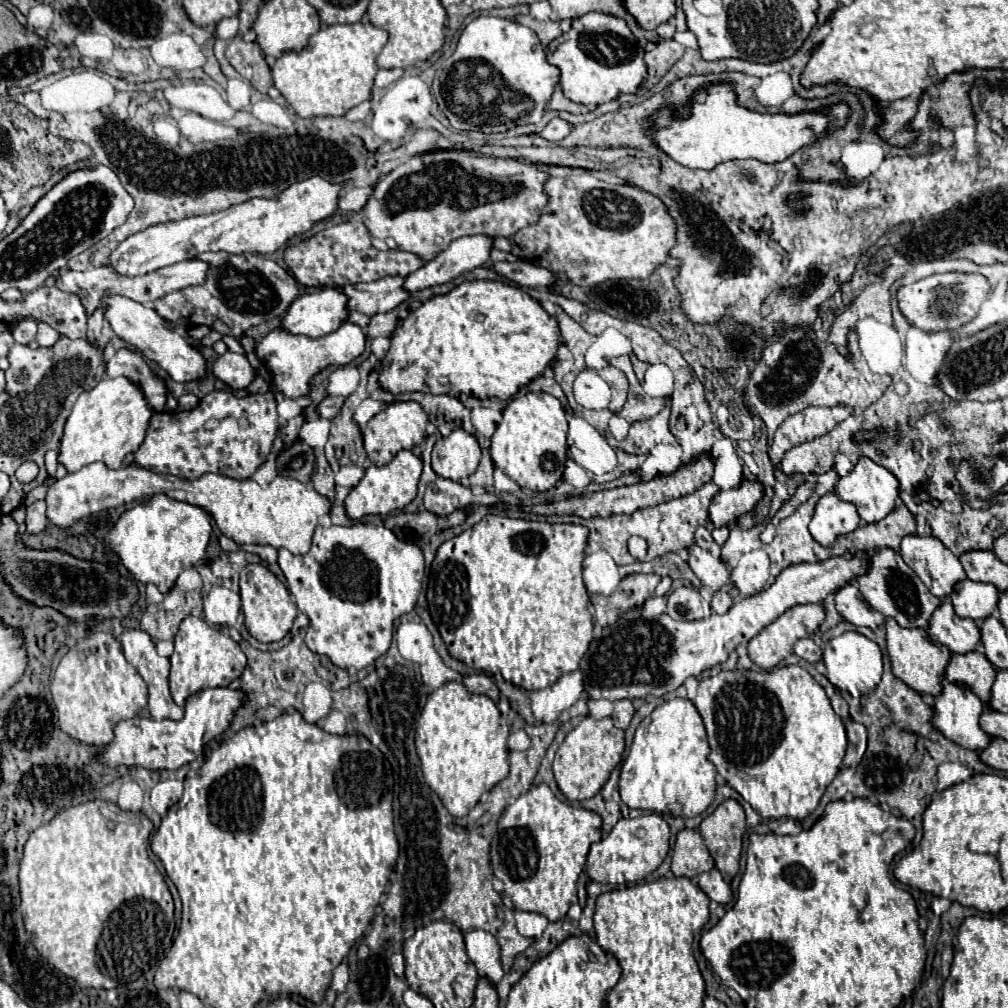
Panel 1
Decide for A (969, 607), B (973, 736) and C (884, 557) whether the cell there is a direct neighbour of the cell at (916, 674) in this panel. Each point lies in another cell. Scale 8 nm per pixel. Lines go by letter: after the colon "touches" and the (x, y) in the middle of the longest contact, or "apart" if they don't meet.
A: apart
B: touches (941, 689)
C: touches (905, 627)

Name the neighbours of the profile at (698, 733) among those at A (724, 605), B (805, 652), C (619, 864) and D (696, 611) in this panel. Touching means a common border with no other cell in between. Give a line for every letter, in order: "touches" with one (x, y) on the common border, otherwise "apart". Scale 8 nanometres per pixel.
A: apart
B: apart
C: touches (657, 813)
D: apart

